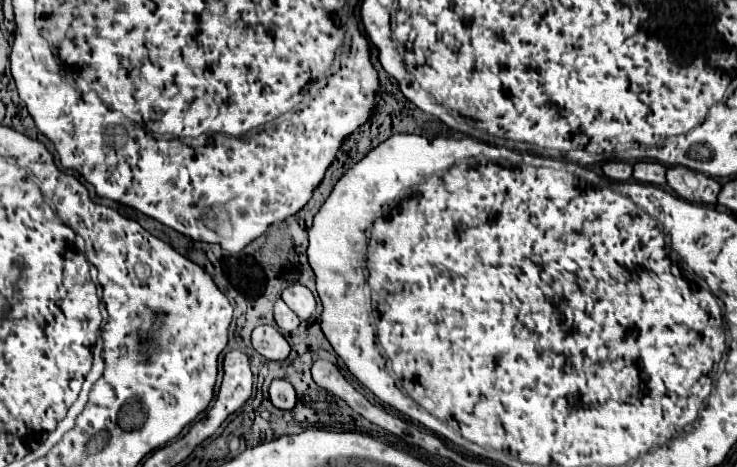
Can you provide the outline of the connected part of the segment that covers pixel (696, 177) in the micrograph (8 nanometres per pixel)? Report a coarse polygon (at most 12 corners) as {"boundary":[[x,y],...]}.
{"boundary":[[671,167],[667,183],[679,197],[715,205],[721,185],[687,167]]}

